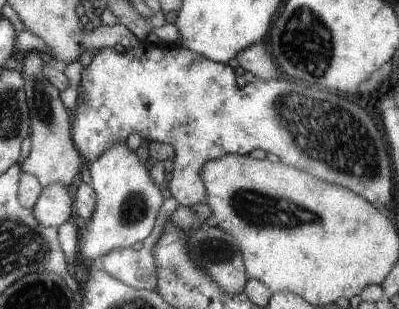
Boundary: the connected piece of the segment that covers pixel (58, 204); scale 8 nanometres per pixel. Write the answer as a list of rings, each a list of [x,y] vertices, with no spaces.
[[[60,182],[47,185],[36,200],[32,211],[43,226],[56,226],[66,221],[73,211],[73,187]]]

